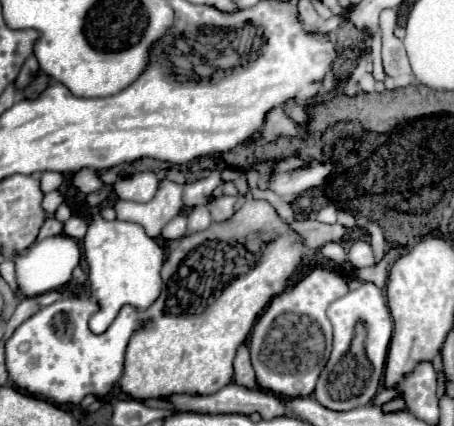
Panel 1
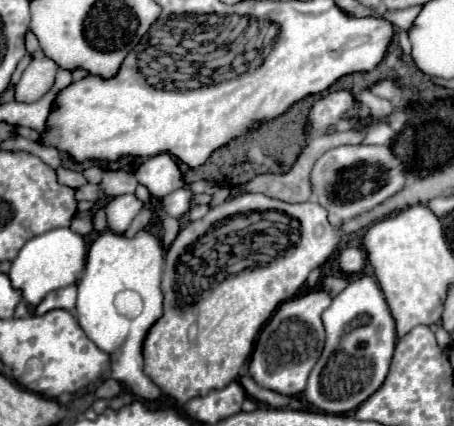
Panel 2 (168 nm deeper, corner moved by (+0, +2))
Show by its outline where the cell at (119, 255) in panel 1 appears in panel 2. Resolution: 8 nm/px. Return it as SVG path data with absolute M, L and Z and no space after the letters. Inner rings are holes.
M104 231L88 249L86 269L78 285L76 301L78 323L98 349L110 353L114 379L124 381L136 397L150 403L168 399L162 389L142 373L142 341L152 323L162 315L162 267L164 249L150 231L138 231L132 239L114 231ZM128 293L136 297L136 303L124 301Z

